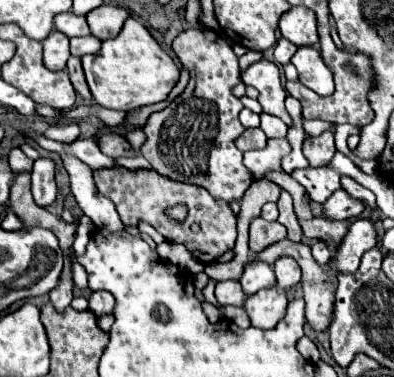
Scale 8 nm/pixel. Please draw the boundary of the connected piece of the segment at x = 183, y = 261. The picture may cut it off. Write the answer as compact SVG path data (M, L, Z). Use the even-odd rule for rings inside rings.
M163 242L163 244L157 246L157 252L161 254L163 260L177 264L177 266L185 268L185 270L191 272L191 274L199 274L199 272L203 272L203 268L205 268L189 250L185 250L183 246L177 246L177 244Z

